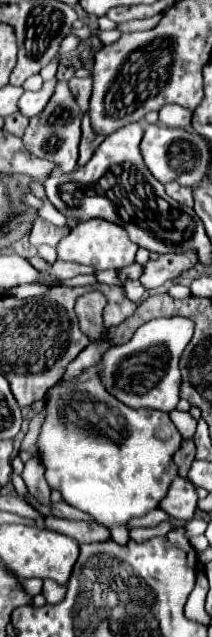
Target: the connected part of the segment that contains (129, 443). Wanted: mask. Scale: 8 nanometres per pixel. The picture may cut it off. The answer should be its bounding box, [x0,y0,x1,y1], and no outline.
[36,366,182,544]

